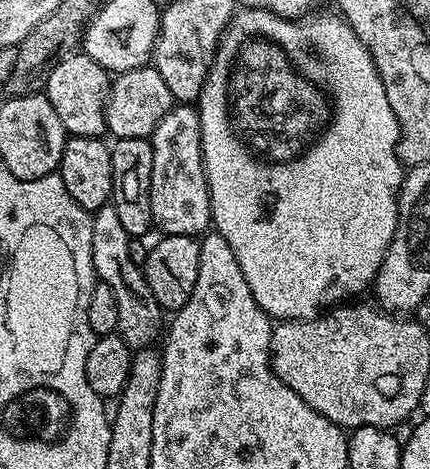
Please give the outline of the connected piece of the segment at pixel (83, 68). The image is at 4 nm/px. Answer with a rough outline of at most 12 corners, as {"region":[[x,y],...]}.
{"region":[[85,51],[49,66],[44,92],[67,134],[107,132],[108,70]]}

